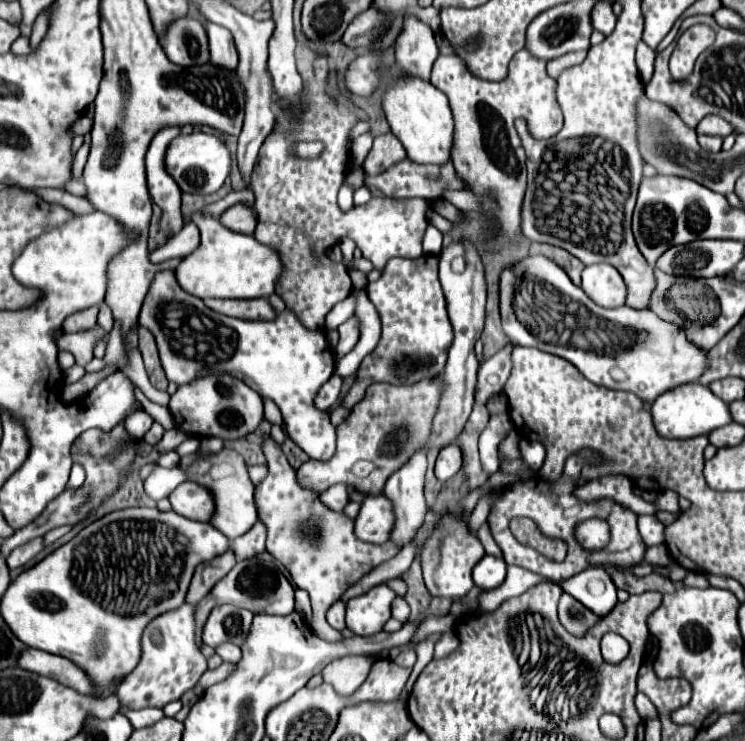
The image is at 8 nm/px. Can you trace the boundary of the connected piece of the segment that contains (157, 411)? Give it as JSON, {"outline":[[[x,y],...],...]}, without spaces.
{"outline":[[[135,387],[135,397],[141,403],[143,409],[165,430],[173,428],[173,415],[168,407],[160,406],[148,400],[139,387]]]}

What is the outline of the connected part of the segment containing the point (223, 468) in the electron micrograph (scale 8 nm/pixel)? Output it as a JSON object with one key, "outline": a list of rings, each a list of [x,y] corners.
{"outline":[[[221,449],[219,453],[213,453],[209,457],[197,455],[197,459],[189,465],[189,469],[185,473],[187,473],[187,481],[193,481],[193,483],[209,489],[209,493],[213,495],[215,511],[213,511],[213,517],[209,521],[227,539],[233,541],[239,535],[247,533],[249,527],[253,527],[253,523],[257,521],[257,509],[255,509],[255,501],[253,501],[253,489],[255,487],[249,479],[247,465],[237,451]]]}

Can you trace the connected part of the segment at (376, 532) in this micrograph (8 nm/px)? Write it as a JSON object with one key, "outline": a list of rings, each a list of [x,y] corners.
{"outline":[[[385,495],[377,497],[365,497],[361,503],[361,511],[355,517],[355,535],[361,541],[369,543],[385,543],[389,541],[389,531],[393,527],[393,509],[389,505],[389,499]]]}

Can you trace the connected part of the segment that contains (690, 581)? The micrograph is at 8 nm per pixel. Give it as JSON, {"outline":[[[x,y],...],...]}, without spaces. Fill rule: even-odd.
{"outline":[[[689,571],[687,573],[687,577],[685,577],[685,581],[681,581],[683,585],[687,585],[687,587],[709,587],[709,581],[707,581],[707,577],[703,575],[703,573],[695,573],[695,571]]]}

